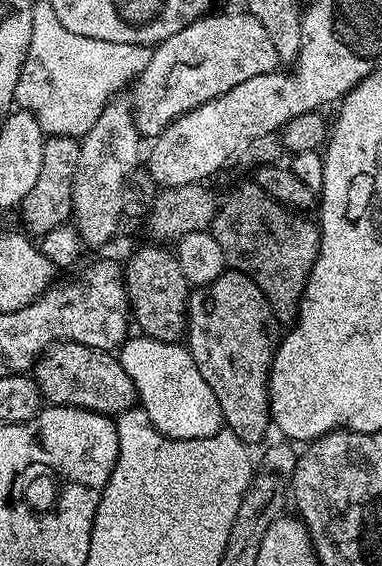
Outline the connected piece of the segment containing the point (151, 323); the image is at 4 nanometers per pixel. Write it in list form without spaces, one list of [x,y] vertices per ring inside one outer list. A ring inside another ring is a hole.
[[[151,245],[155,247],[139,247],[131,256],[128,257],[127,263],[125,262],[125,282],[127,285],[127,301],[129,304],[130,314],[133,316],[133,323],[140,327],[142,334],[148,339],[156,339],[157,341],[165,341],[166,343],[180,342],[186,336],[187,333],[187,296],[189,294],[189,284],[185,273],[181,273],[181,265],[177,261],[174,250],[168,249],[163,245]]]

